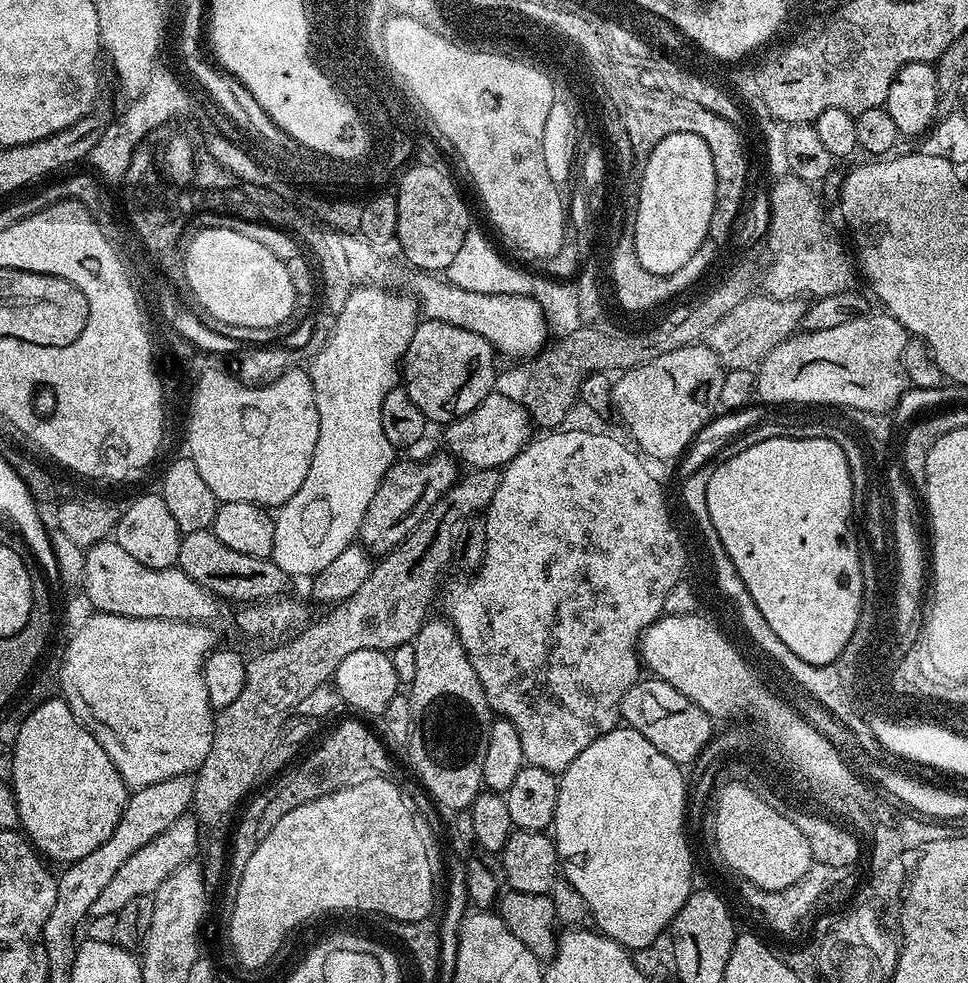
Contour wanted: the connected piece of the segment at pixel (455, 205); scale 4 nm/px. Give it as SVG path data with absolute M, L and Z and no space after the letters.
M418 165L399 177L400 189L394 192L398 202L396 240L404 256L420 272L443 273L454 262L470 227L468 208L456 184L443 167Z

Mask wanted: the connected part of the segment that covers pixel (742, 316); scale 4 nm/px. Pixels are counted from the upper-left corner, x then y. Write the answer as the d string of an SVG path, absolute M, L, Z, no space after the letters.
M750 294L722 322L714 326L706 337L709 348L713 348L718 354L721 364L725 369L729 368L750 368L755 369L765 356L793 335L800 327L800 319L804 316L806 307L803 299L779 300L767 294Z

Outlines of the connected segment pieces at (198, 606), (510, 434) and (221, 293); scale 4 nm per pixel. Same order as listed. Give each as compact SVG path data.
M112 538L98 542L85 551L82 591L96 607L93 609L130 618L212 622L218 605L217 596L198 586L198 582L194 582L194 578L187 576L181 568L142 566L142 562L126 554L126 550L122 550L122 546L118 546Z
M494 390L470 414L460 420L454 420L443 429L444 444L453 457L465 460L469 469L499 468L510 463L519 454L525 444L533 439L534 421L524 409L519 399L511 400L503 396L500 390Z
M221 228L202 229L191 237L188 249L184 252L182 274L188 283L190 296L197 299L219 321L242 327L278 327L287 325L298 297L294 282L290 278L287 263L281 257L270 254L266 246L237 234L234 230Z

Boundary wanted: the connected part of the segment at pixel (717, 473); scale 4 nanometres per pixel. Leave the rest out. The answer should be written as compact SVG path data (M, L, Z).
M811 434L806 438L798 437L774 437L769 441L760 442L756 446L751 446L750 449L745 450L742 454L735 455L734 458L730 458L729 461L722 461L716 464L714 474L716 480L712 480L710 486L706 486L706 506L709 508L709 518L712 520L711 531L716 532L715 539L720 542L721 546L725 548L726 554L734 562L734 566L737 567L738 574L741 575L742 581L746 584L746 590L750 592L750 597L753 598L754 603L762 612L763 618L766 618L768 625L774 630L774 633L778 634L779 638L782 638L786 645L790 646L791 650L794 650L795 654L798 654L799 658L802 658L805 662L814 664L828 664L834 662L843 652L843 648L848 642L850 642L851 635L854 634L855 627L858 626L860 608L863 606L863 570L860 568L860 556L859 546L856 544L856 532L854 531L854 521L852 514L852 484L851 484L851 472L848 469L846 455L842 450L835 445L831 438L827 435L817 436L817 434Z

